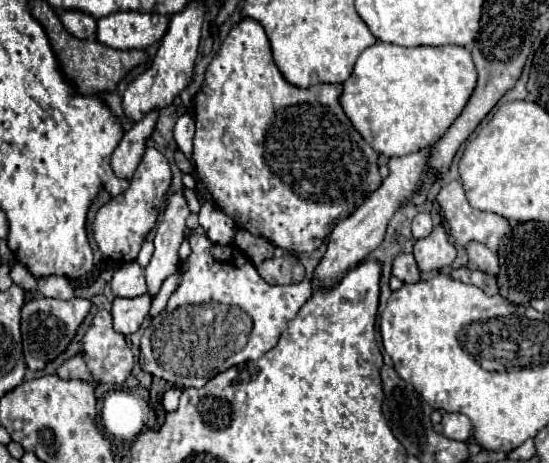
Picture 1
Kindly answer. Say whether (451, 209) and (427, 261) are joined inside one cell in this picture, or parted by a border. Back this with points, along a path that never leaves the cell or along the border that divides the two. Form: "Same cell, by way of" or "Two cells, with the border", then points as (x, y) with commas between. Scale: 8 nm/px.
Two cells, with the border (441, 222), (446, 226), (446, 229), (449, 232), (450, 239), (454, 241), (455, 246), (458, 248)

